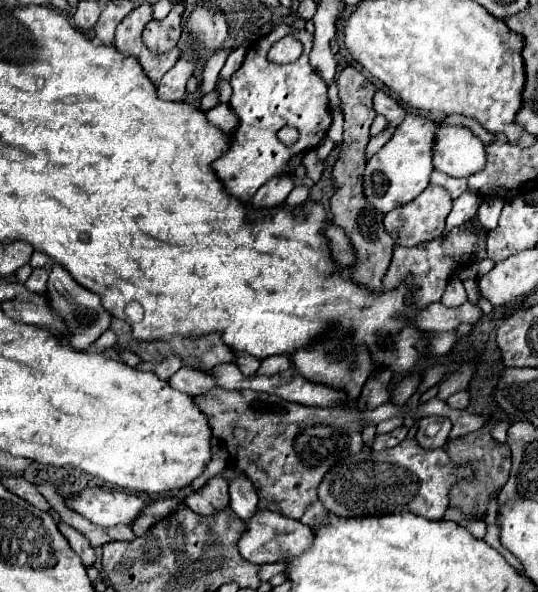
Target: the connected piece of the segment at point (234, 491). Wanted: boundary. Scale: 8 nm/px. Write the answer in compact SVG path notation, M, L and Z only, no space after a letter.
M236 475L236 479L230 479L228 485L230 485L228 487L230 507L242 521L248 521L256 513L256 507L258 507L256 489L252 487L248 479L244 479L244 475Z

